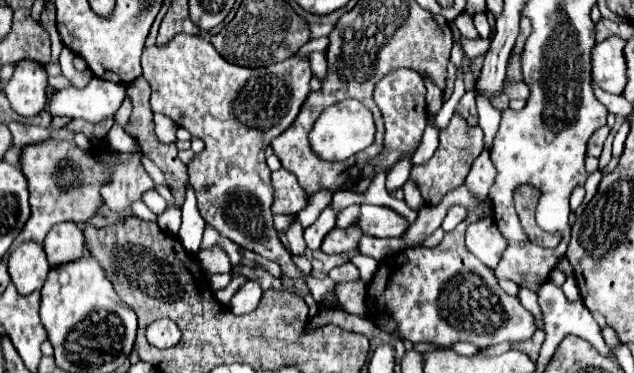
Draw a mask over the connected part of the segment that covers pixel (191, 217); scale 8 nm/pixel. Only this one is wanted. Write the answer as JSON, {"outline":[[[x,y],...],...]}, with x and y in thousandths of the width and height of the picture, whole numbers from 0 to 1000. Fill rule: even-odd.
{"outline":[[[297,485],[290,550],[287,550],[287,609],[281,619],[281,641],[287,646],[287,657],[300,684],[306,684],[315,668],[319,619],[322,619],[322,587],[312,571],[306,501]]]}

